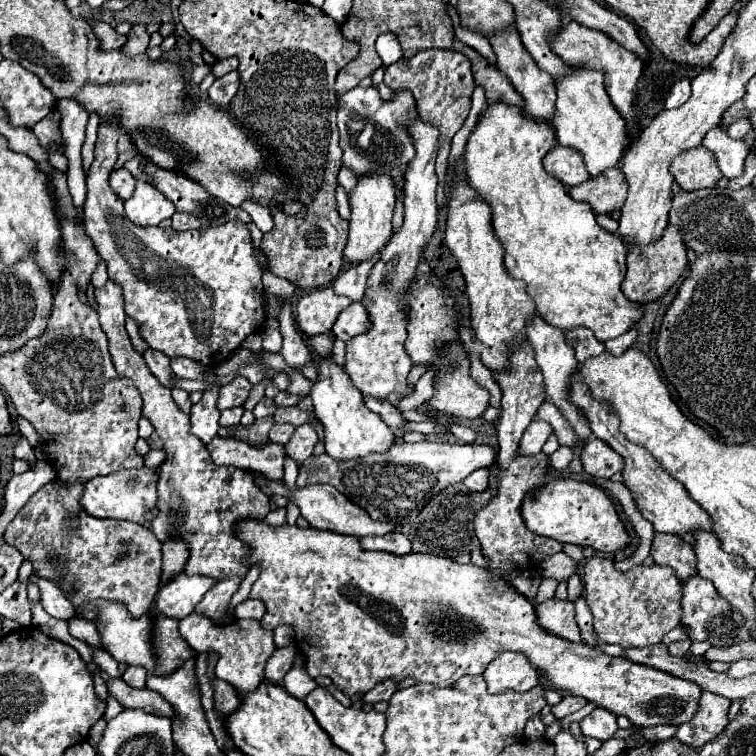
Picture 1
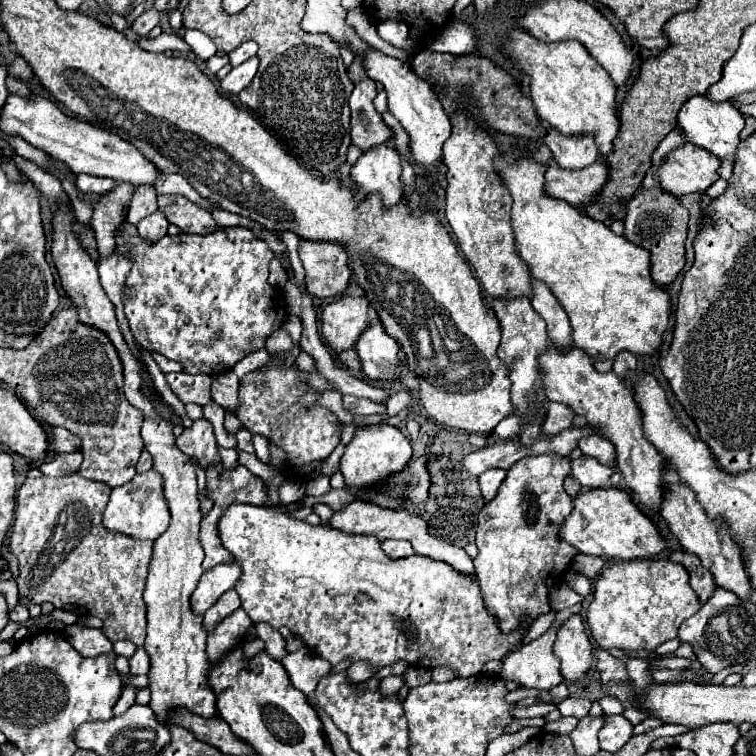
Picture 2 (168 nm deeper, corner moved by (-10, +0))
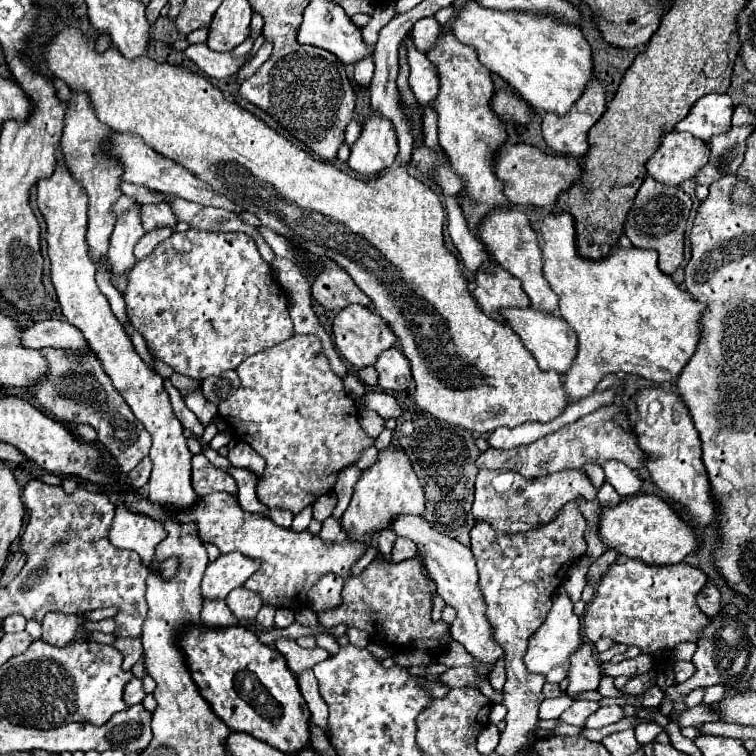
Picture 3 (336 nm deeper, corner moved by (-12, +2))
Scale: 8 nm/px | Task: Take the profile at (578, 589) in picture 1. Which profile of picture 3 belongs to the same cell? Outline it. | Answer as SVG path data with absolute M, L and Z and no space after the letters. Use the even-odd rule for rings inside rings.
M560 587L552 595L552 609L550 609L544 625L530 637L528 651L524 655L526 669L530 673L542 673L546 677L546 681L550 681L550 683L560 683L568 675L568 669L570 669L568 655L572 655L576 649L580 649L580 645L582 645L580 619L572 611L572 601L570 601L566 589Z

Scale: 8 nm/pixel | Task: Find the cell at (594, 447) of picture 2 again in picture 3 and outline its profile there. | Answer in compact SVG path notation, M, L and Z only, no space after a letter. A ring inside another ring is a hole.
M608 461L608 465L604 465L604 473L606 481L616 489L620 497L634 497L642 491L642 479L638 473L632 473L632 469L620 461Z

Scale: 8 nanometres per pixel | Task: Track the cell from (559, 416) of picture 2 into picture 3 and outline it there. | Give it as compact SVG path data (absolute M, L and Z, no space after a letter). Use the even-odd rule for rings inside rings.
M548 213L540 223L532 225L544 239L544 277L550 283L552 291L558 295L560 315L574 327L578 335L578 353L574 357L572 367L566 373L564 389L572 401L580 401L588 397L594 387L606 377L616 373L632 373L644 377L652 383L666 385L674 383L690 361L700 343L700 319L704 315L706 305L698 303L690 297L690 293L682 291L670 275L658 269L658 253L646 249L620 249L614 247L610 257L600 261L588 261L576 257L574 245L574 219L568 213L552 215Z

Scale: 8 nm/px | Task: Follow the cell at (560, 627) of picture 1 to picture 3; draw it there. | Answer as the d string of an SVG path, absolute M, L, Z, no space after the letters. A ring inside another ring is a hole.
M582 645L572 657L570 657L570 671L568 671L568 689L566 693L570 697L578 697L584 691L596 691L600 683L600 669L598 661L594 659L594 651L590 645Z

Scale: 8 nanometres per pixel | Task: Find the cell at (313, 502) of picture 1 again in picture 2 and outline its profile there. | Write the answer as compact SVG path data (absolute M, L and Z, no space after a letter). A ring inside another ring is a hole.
M356 499L350 505L334 511L334 515L330 519L330 525L334 529L340 529L340 531L348 533L348 535L374 535L378 541L386 541L386 539L408 539L418 555L426 555L430 559L444 561L444 563L452 565L456 571L460 571L460 573L468 573L468 575L474 573L474 563L466 555L466 551L462 547L444 543L444 541L428 535L426 525L424 525L424 519L420 519L416 515L410 515L404 509L384 509L384 507L378 507L374 503L366 503L366 501L358 501Z

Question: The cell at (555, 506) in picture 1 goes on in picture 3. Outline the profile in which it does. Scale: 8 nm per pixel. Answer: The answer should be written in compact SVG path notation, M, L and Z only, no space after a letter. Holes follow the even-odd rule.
M636 495L624 499L618 507L604 507L598 533L602 541L610 549L618 549L620 555L626 555L628 559L640 559L642 563L656 567L684 563L684 559L698 549L694 529L682 521L670 503L656 495Z

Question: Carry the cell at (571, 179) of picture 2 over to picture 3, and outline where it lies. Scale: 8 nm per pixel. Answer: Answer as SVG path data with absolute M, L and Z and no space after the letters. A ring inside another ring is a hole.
M504 143L494 157L494 173L504 183L504 195L512 205L532 209L552 209L556 197L566 191L582 173L578 159L566 159L562 155L546 155L538 147L526 143Z

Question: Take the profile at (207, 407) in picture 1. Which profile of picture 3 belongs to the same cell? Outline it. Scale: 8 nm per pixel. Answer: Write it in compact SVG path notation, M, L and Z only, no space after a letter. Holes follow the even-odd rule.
M204 453L192 457L192 487L198 495L206 495L210 491L226 491L228 495L238 493L232 475L216 469Z

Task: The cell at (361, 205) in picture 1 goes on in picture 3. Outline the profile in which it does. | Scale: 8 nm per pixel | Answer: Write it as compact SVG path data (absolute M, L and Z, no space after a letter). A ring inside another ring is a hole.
M372 115L362 123L360 137L350 147L348 167L362 175L374 175L388 169L398 153L396 131L392 121L382 115Z

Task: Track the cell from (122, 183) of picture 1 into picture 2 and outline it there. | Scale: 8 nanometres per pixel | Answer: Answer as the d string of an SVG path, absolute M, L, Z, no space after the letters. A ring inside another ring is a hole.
M134 187L126 219L132 225L136 225L142 217L150 215L156 209L158 209L158 205L156 205L156 191L154 191L154 187Z

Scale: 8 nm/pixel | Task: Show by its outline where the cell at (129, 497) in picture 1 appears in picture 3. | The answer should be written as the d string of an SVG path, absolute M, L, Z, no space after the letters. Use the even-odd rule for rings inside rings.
M118 501L116 517L110 529L112 545L116 545L118 549L136 551L148 569L158 571L162 577L174 577L178 569L176 557L164 561L158 561L154 557L154 549L164 537L166 537L166 529L160 521L140 513L132 513L126 509L122 501Z

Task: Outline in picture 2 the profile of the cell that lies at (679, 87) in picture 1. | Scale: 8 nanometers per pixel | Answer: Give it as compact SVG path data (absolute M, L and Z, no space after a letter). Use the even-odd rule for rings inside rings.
M698 95L690 97L678 113L678 125L690 143L710 151L722 161L730 161L730 163L736 161L740 131L744 129L744 115L732 103L712 103L710 99L698 97Z

